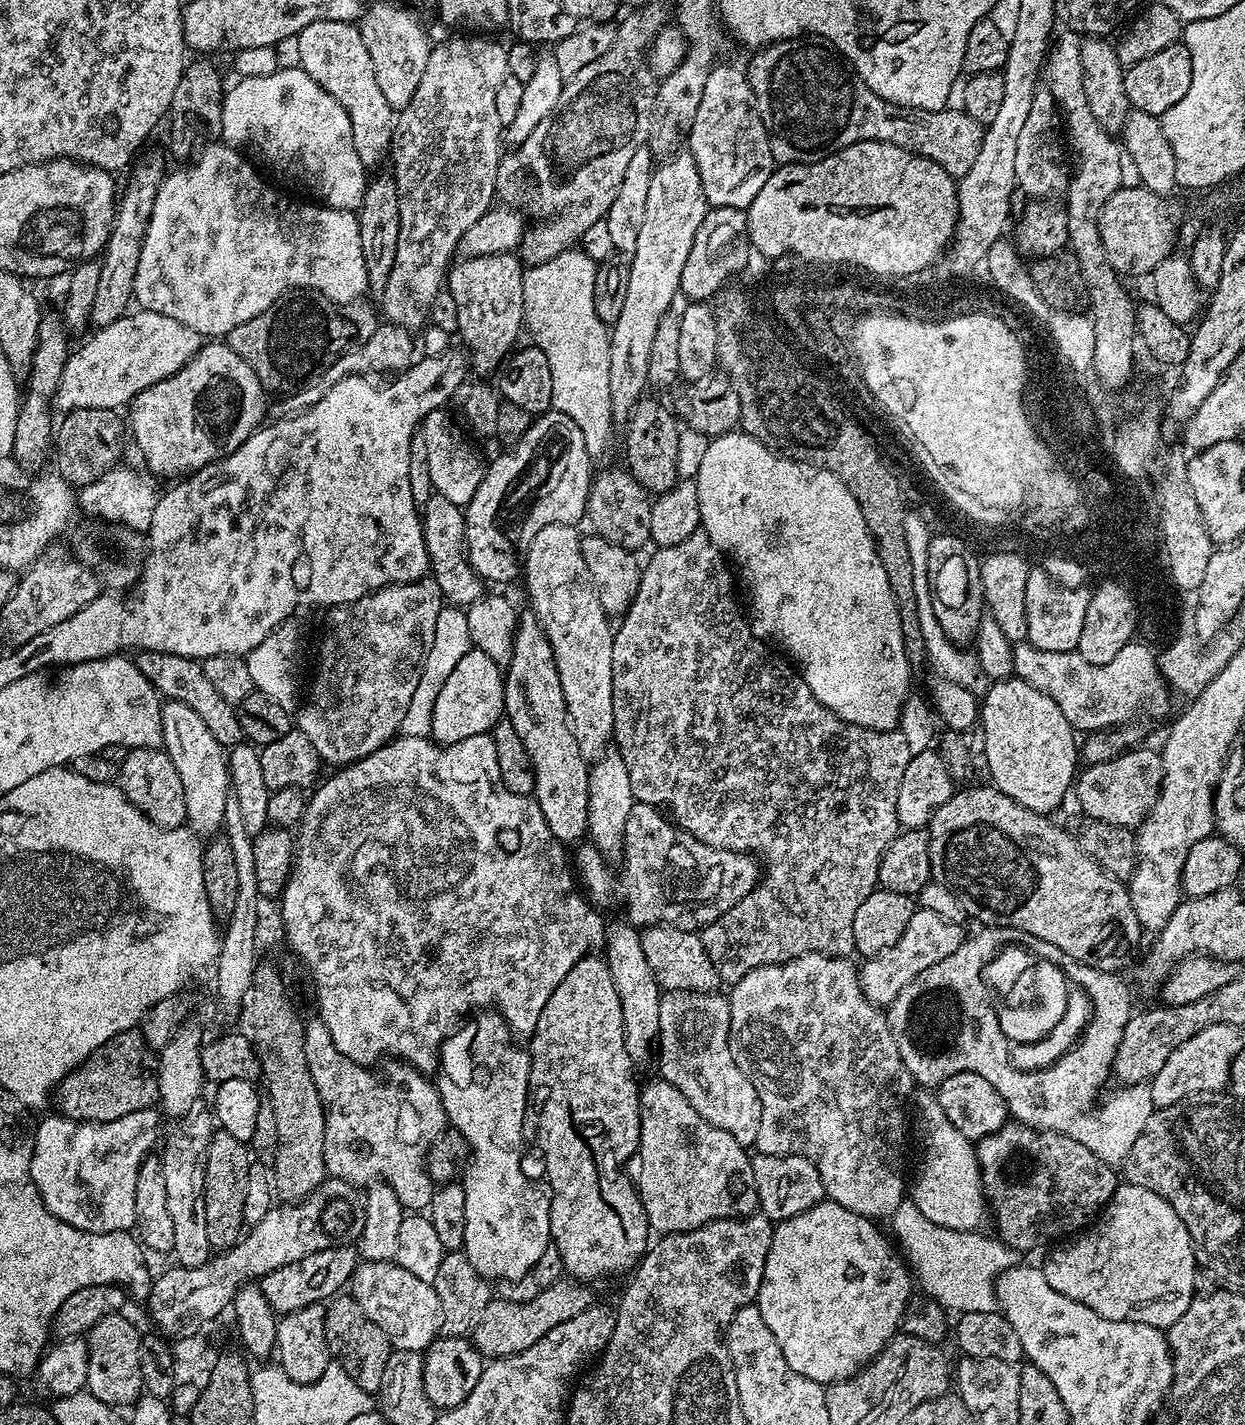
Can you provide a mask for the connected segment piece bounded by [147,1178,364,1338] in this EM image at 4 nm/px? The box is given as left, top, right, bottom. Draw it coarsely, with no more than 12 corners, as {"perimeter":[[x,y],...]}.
{"perimeter":[[325,1178],[239,1244],[171,1266],[147,1293],[168,1338],[201,1331],[244,1284],[359,1241],[357,1185]]}

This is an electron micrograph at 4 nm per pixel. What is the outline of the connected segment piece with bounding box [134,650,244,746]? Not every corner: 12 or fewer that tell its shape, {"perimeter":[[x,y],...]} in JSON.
{"perimeter":[[140,650],[134,663],[161,697],[190,706],[220,744],[244,740],[237,709],[201,661]]}

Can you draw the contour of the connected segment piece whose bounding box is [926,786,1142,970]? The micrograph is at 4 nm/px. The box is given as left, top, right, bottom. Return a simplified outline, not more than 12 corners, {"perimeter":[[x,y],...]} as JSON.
{"perimeter":[[971,786],[928,822],[933,877],[984,926],[1119,969],[1128,885]]}

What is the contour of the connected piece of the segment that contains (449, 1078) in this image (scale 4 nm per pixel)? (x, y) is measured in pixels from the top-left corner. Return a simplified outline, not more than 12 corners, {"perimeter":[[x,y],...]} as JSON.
{"perimeter":[[499,1012],[457,1027],[435,1086],[470,1149],[462,1251],[529,1275],[552,1197],[524,1173],[532,1057]]}

